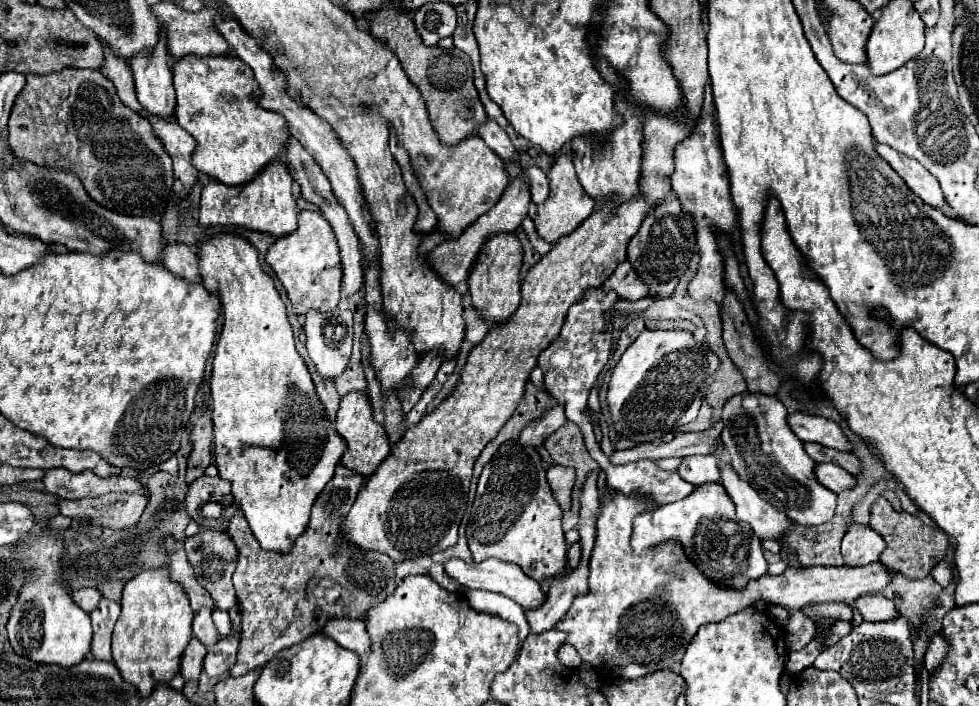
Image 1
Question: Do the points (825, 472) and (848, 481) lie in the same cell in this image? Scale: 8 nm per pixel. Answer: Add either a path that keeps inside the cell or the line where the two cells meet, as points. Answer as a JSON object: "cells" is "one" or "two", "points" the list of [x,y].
{"cells":"one","points":[[835,473]]}

